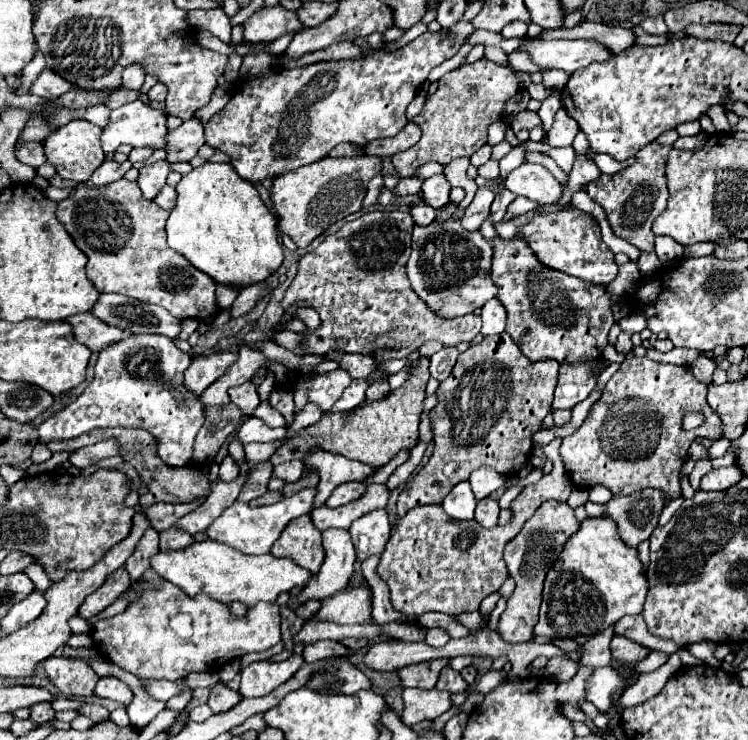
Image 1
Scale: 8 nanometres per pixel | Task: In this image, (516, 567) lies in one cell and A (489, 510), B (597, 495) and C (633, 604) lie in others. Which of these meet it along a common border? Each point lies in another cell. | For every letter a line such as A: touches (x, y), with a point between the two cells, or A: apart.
A: apart
B: apart
C: touches (547, 576)

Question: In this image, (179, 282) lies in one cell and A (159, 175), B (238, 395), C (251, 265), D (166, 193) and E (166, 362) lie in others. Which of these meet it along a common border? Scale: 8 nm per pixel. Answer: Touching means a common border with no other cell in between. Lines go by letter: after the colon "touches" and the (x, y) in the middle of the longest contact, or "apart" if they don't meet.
A: touches (141, 192)
B: apart
C: touches (184, 255)
D: touches (160, 206)
E: apart

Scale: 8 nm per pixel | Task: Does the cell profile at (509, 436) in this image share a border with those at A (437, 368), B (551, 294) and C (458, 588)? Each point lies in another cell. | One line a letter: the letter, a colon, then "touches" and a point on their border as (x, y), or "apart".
A: touches (452, 368)
B: touches (528, 358)
C: touches (419, 505)

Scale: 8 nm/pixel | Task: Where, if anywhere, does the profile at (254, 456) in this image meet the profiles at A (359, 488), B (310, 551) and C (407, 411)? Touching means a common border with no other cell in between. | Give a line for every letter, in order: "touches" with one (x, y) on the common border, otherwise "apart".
A: apart
B: apart
C: touches (276, 451)

